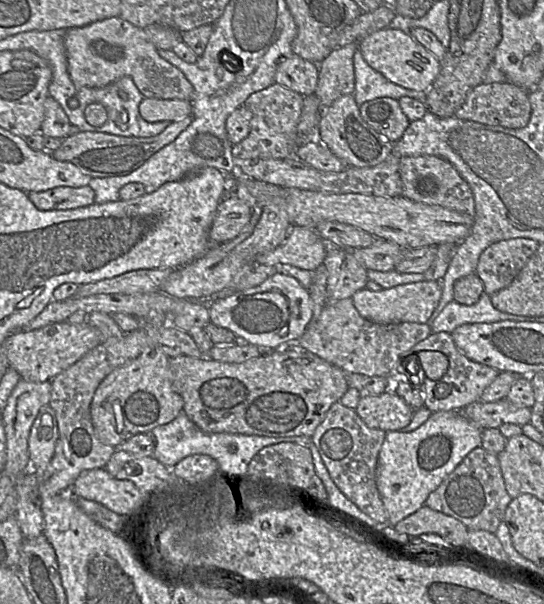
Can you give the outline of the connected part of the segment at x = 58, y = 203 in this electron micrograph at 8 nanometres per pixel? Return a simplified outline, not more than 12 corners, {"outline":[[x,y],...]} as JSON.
{"outline":[[88,185],[28,193],[41,211],[70,210],[94,204]]}

